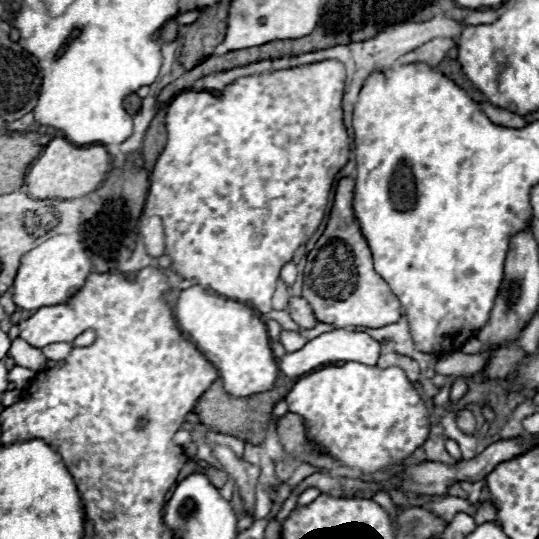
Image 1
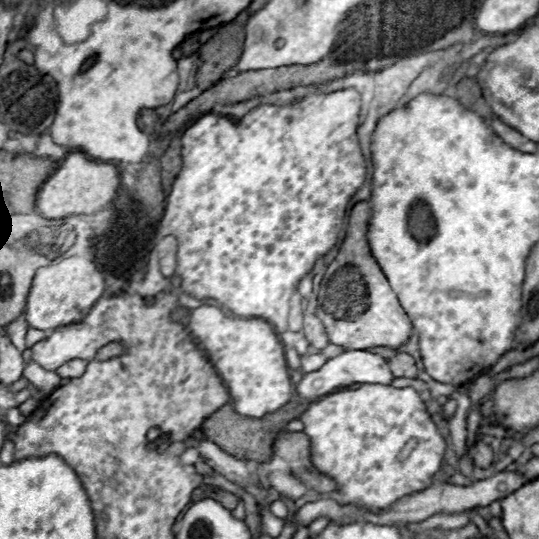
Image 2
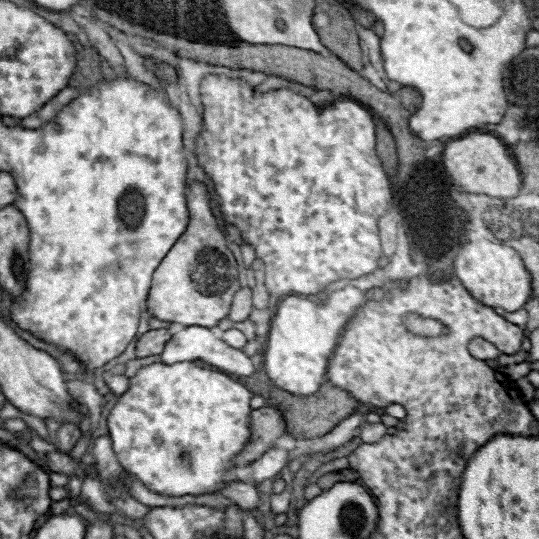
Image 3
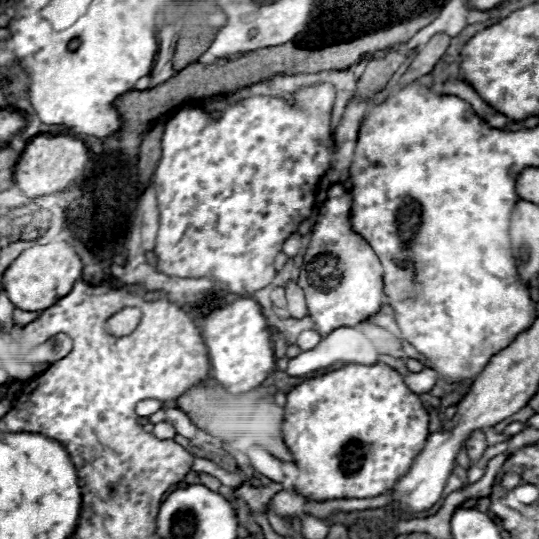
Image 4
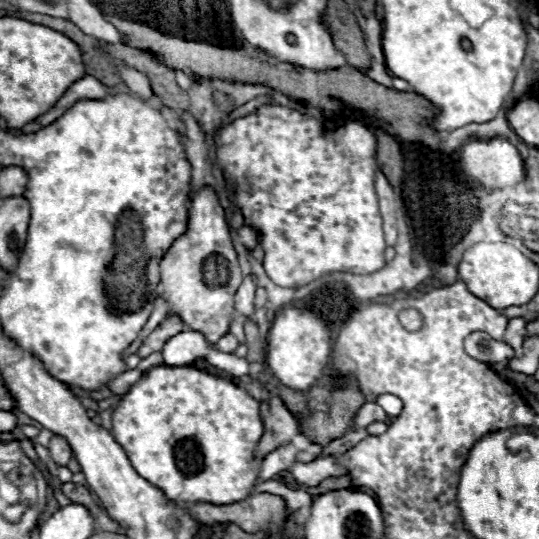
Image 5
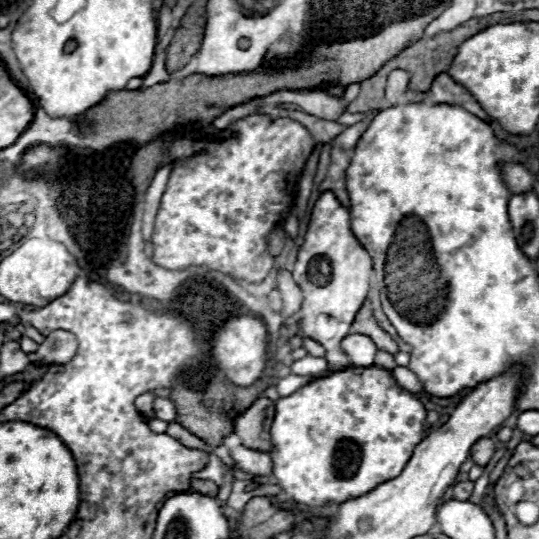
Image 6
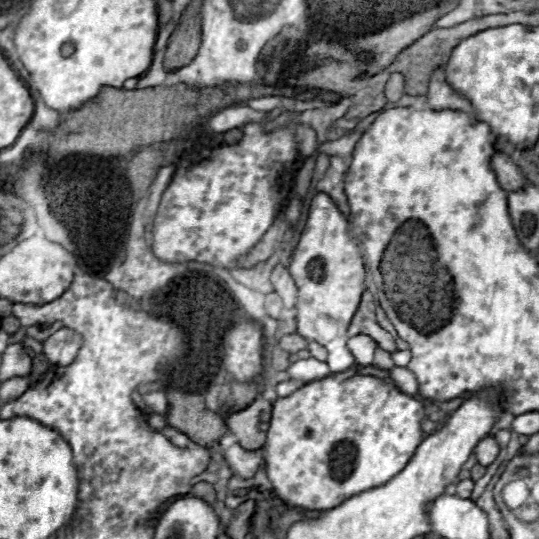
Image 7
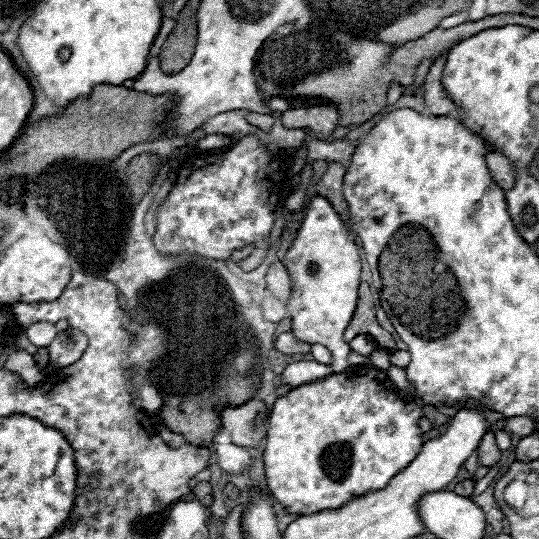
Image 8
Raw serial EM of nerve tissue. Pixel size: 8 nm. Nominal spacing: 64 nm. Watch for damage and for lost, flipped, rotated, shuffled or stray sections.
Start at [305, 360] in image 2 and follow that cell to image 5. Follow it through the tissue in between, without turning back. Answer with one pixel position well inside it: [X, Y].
[227, 344]

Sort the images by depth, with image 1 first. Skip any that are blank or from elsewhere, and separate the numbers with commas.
1, 2, 3, 4, 5, 6, 7, 8

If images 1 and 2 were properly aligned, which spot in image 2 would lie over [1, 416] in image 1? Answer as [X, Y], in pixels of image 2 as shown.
[15, 435]

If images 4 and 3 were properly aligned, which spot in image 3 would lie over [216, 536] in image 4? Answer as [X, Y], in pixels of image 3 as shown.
[322, 536]

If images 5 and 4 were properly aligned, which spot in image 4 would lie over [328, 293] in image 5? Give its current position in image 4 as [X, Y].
[210, 293]

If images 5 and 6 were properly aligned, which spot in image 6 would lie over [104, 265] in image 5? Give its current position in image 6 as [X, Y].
[434, 265]

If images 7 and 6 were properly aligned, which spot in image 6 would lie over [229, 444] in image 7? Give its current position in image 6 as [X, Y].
[229, 444]

